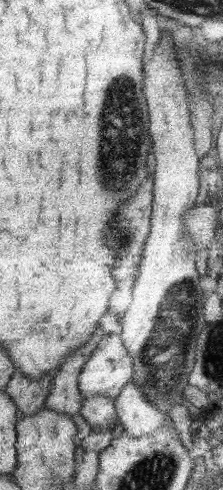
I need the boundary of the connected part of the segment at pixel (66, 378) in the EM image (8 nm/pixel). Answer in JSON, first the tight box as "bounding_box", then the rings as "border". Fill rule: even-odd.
{"bounding_box":[43,328,102,418],"border":[[[96,328],[92,337],[82,347],[72,351],[63,361],[63,365],[60,365],[60,368],[56,370],[44,400],[43,406],[46,409],[52,409],[56,413],[62,413],[62,415],[68,415],[72,418],[72,415],[82,408],[83,400],[80,399],[78,383],[79,374],[92,351],[101,342],[100,336],[102,333],[100,333],[100,329]]]}

